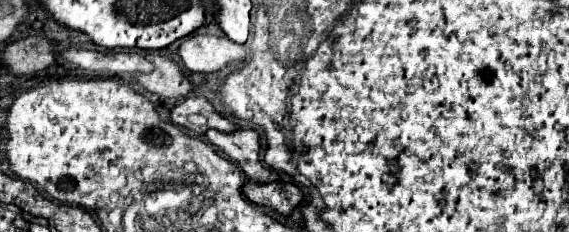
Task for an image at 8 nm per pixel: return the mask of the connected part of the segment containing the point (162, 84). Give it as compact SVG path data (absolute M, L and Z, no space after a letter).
M166 56L154 58L154 70L148 74L138 74L138 82L152 94L158 94L160 98L180 98L188 96L192 86L186 80L186 76L180 72L178 64L174 64Z

